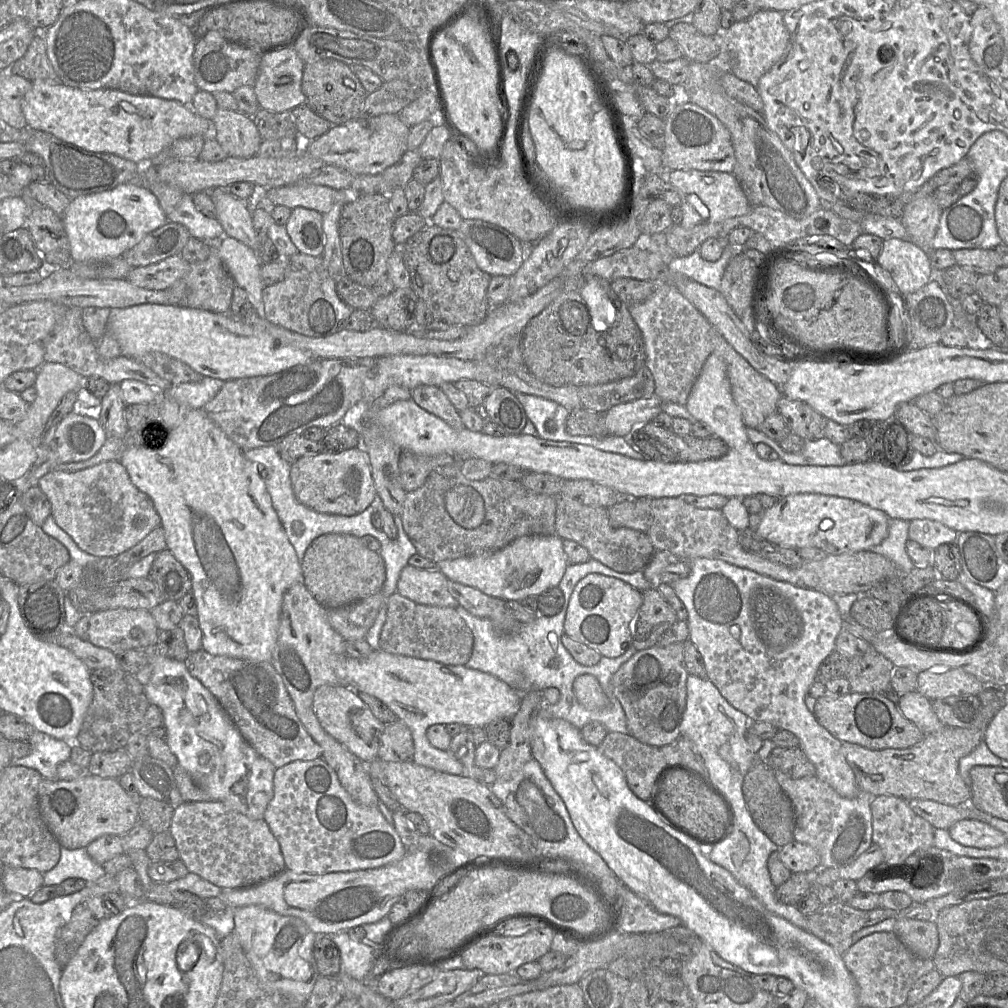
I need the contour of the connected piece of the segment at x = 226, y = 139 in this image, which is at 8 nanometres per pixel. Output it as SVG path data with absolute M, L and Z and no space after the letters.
M218 108L211 123L210 135L229 157L249 158L258 153L262 138L252 117Z

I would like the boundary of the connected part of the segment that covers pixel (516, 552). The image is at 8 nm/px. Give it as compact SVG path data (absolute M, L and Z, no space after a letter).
M555 534L520 537L496 551L440 561L436 569L449 580L474 587L487 595L521 601L557 587L568 564L562 539Z

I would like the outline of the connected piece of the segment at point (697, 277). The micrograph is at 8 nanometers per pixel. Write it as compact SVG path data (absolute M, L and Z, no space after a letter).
M725 243L720 259L715 262L703 259L696 250L688 256L673 258L668 267L673 273L680 273L708 288L719 290L724 271L736 255L737 248Z

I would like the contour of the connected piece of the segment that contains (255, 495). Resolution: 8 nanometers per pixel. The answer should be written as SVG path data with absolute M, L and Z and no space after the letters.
M185 408L185 414L176 427L167 430L165 427L161 437L156 437L148 444L139 447L126 447L119 462L127 470L132 483L143 493L148 495L161 518L161 527L165 531L167 549L188 570L192 580L193 596L197 603L197 619L203 632L202 649L213 655L228 656L256 662L270 662L277 640L280 613L283 597L286 591L295 583L303 583L301 561L298 559L294 547L289 542L285 530L273 508L271 497L261 478L257 464L249 461L244 451L235 444L204 412L202 409Z

